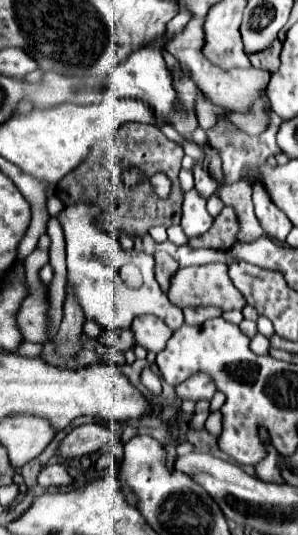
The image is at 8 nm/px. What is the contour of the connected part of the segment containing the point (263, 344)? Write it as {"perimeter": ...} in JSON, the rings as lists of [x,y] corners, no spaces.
{"perimeter":[[[257,333],[257,335],[251,339],[251,351],[257,353],[257,355],[267,355],[267,353],[269,353],[269,347],[271,347],[269,339],[263,337],[261,333]]]}

